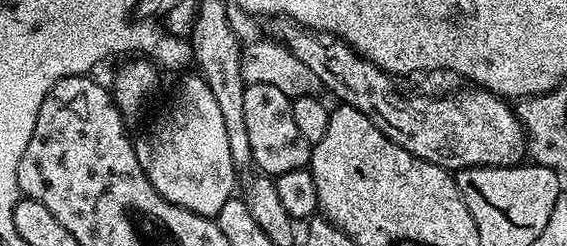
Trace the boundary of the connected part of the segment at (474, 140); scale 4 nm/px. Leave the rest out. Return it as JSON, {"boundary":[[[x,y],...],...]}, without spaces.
{"boundary":[[[283,22],[279,28],[278,39],[286,45],[288,51],[305,62],[317,78],[321,78],[324,89],[329,93],[335,92],[339,104],[353,106],[353,110],[361,110],[401,150],[409,150],[417,158],[425,162],[433,162],[437,166],[448,170],[461,168],[510,168],[519,166],[525,160],[525,133],[523,124],[519,121],[516,109],[507,106],[506,99],[494,96],[484,88],[463,86],[456,92],[447,92],[444,96],[430,96],[427,92],[411,92],[406,96],[399,89],[400,81],[389,72],[383,72],[373,62],[364,60],[354,48],[350,48],[339,36],[331,32],[316,32],[301,30],[294,22]]]}

